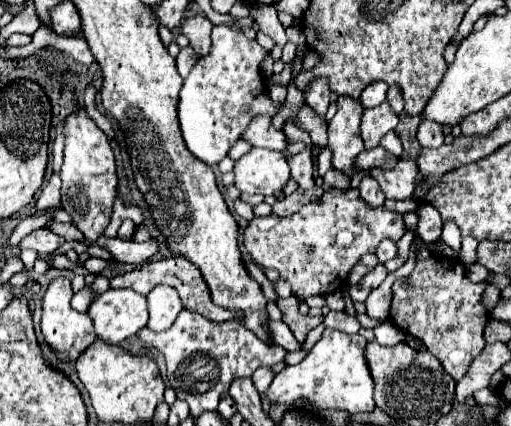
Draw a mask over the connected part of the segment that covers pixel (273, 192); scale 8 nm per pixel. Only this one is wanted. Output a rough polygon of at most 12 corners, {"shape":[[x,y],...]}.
{"shape":[[251,148],[235,164],[245,194],[279,196],[289,182],[281,152]]}

